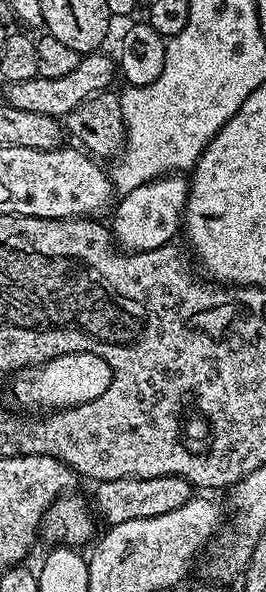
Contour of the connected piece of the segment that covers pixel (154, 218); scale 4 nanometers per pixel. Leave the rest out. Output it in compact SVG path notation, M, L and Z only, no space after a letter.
M181 174L161 176L158 180L152 180L124 193L116 201L111 212L111 217L113 216L111 231L114 241L128 253L162 248L164 244L174 239L173 235L176 232L178 235L182 231L185 203L188 197L189 182Z

